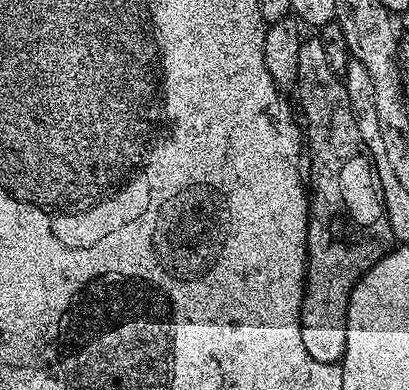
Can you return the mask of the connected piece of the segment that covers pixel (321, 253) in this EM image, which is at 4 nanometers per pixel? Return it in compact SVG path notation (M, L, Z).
M317 39L304 40L301 51L297 51L297 79L293 93L294 96L299 96L298 108L305 126L305 149L308 154L311 152L307 280L303 282L303 302L299 312L301 343L305 343L305 351L309 351L309 355L313 355L317 363L335 365L343 360L347 308L353 287L385 254L391 252L393 238L389 219L383 213L383 202L377 188L371 155L361 139L361 131L357 131L357 119L351 110L343 78L333 71L333 67L329 67L325 59L325 47Z

